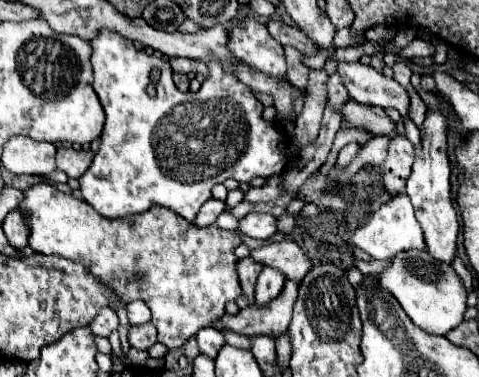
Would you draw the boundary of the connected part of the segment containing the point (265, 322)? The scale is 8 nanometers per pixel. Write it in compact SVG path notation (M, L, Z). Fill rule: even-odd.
M288 280L284 284L284 290L266 306L250 306L240 310L236 316L228 316L224 314L222 320L218 320L218 324L214 324L214 328L222 330L222 328L230 328L234 332L240 334L264 334L264 336L272 336L272 338L280 338L280 330L284 328L284 332L288 330L288 324L292 320L292 306L298 298L298 282ZM266 328L274 328L274 330L266 330ZM280 328L280 330L276 330Z

